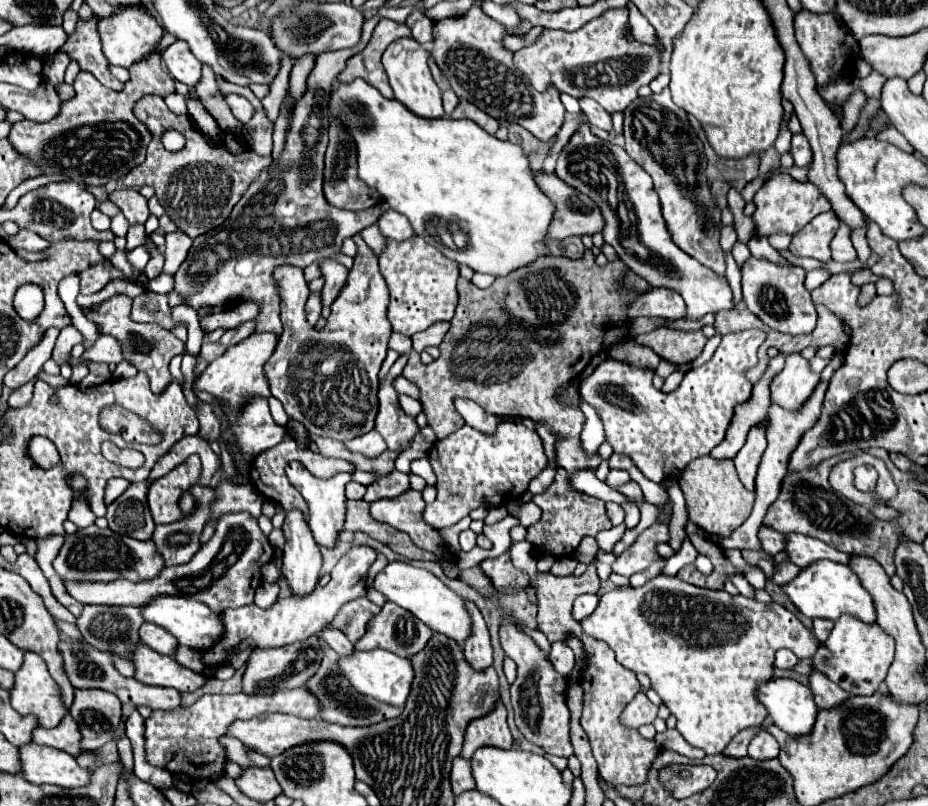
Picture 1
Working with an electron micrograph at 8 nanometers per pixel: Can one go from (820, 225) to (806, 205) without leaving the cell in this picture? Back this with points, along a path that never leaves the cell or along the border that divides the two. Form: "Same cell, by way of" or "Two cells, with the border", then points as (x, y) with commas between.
Two cells, with the border (792, 237), (795, 234), (797, 234), (798, 231), (801, 231), (809, 222), (811, 222), (811, 220), (815, 216), (821, 214), (821, 212), (832, 211)

